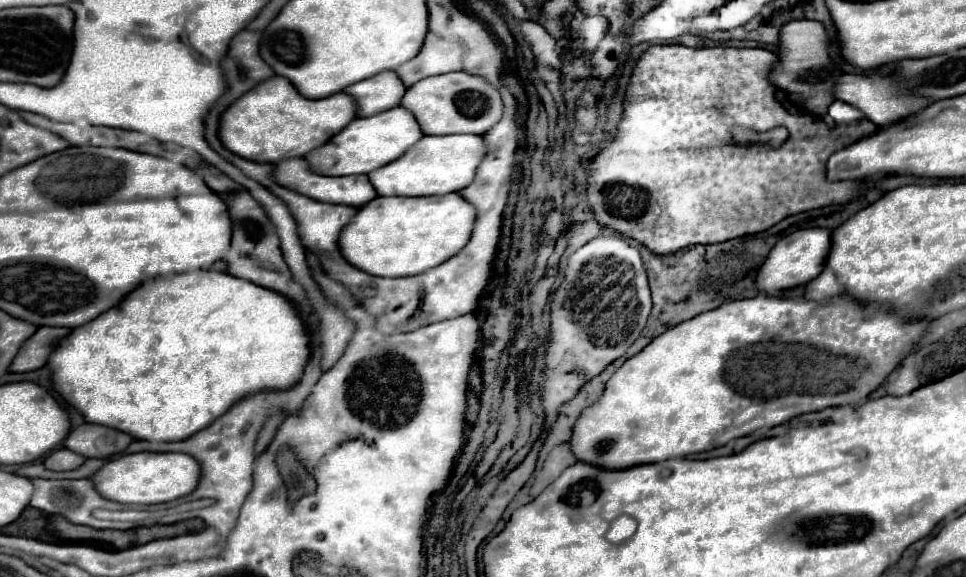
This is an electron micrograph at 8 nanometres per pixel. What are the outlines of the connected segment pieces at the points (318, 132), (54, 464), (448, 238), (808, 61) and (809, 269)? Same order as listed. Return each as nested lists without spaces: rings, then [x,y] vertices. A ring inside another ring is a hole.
[[[274,75],[238,97],[220,117],[218,137],[222,145],[250,161],[278,163],[290,157],[304,157],[308,151],[324,145],[356,117],[356,103],[350,95],[338,93],[326,99],[306,99],[294,85]]]
[[[56,449],[52,451],[46,459],[44,459],[44,467],[52,469],[52,471],[70,471],[76,469],[84,463],[86,459],[70,449]]]
[[[458,193],[414,199],[374,197],[342,227],[338,247],[342,257],[364,273],[376,277],[408,277],[428,271],[454,251],[460,251],[462,243],[470,239],[470,227],[474,227],[474,207],[458,197]]]
[[[790,21],[780,29],[778,43],[778,63],[774,71],[770,71],[768,79],[772,85],[782,89],[784,93],[798,95],[800,103],[814,115],[826,115],[828,105],[834,101],[832,87],[840,75],[840,69],[828,57],[828,35],[822,23],[818,21]]]
[[[816,227],[816,229],[794,231],[794,233],[786,235],[786,237],[782,237],[772,247],[766,261],[762,263],[762,267],[756,273],[754,285],[756,285],[758,291],[764,291],[768,295],[776,295],[780,291],[804,285],[804,283],[812,281],[818,273],[822,273],[828,251],[830,251],[830,231],[828,229],[818,229]]]

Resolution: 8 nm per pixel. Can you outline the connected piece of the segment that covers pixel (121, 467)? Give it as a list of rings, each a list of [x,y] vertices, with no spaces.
[[[132,453],[106,461],[90,481],[94,489],[110,501],[124,505],[154,505],[192,493],[198,485],[198,471],[198,461],[186,453]]]

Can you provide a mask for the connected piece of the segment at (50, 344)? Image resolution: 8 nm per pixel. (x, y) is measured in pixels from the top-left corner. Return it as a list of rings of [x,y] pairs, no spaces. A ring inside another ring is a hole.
[[[38,327],[38,331],[26,339],[10,363],[10,373],[26,373],[36,371],[46,365],[46,359],[50,357],[50,351],[58,345],[60,339],[64,339],[70,331],[64,327]]]

